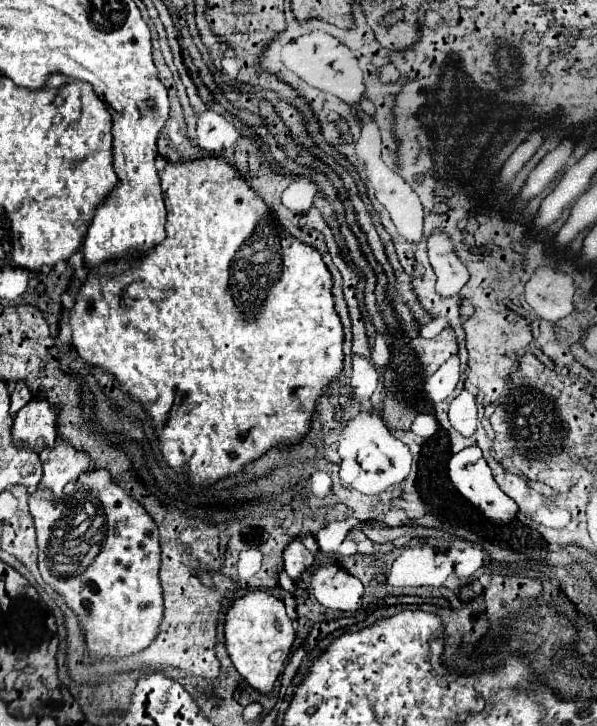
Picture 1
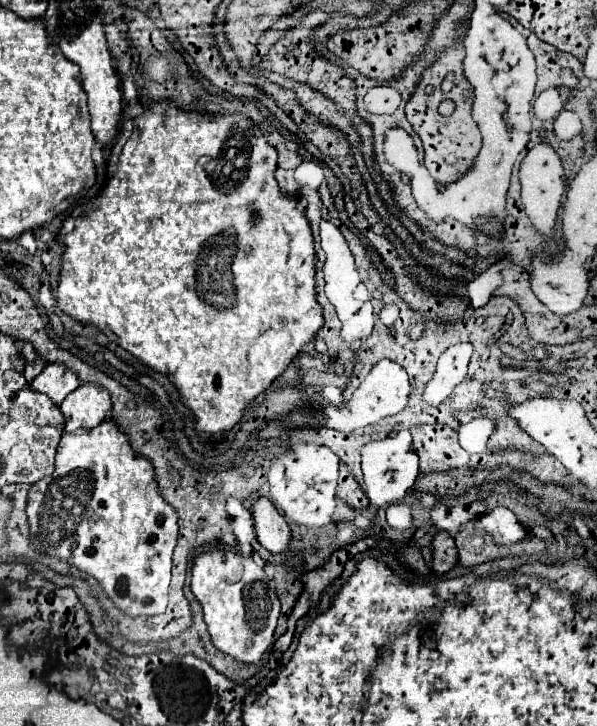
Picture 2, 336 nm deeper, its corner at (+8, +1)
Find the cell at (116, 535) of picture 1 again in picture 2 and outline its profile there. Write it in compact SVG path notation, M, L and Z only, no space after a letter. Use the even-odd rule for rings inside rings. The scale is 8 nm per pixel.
M106 420L100 426L96 426L94 430L76 430L74 434L62 434L60 444L58 444L58 450L56 450L56 468L54 468L54 474L50 478L42 478L34 486L30 486L26 514L28 514L28 526L30 526L30 544L38 552L46 552L50 556L56 556L56 558L64 560L66 564L78 568L80 572L92 576L100 584L100 588L104 590L104 594L114 602L114 606L118 610L122 610L128 616L154 616L154 614L162 614L166 610L166 606L168 606L170 568L172 568L172 550L176 546L176 536L178 536L176 512L160 496L158 486L156 486L156 480L154 480L154 468L152 468L152 464L144 456L138 456L130 448L128 438L118 430L116 422Z

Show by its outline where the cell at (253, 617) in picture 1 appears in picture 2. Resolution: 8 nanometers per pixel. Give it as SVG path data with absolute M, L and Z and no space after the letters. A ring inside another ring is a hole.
M232 548L212 550L196 556L190 586L202 604L214 646L244 664L258 664L274 644L274 628L280 616L280 600L264 568L252 558L238 556Z

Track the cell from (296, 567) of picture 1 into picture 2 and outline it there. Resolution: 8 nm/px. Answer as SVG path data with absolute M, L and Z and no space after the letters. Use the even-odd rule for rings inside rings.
M260 498L252 510L258 542L272 554L286 554L290 550L292 532L284 516L274 508L268 498Z

